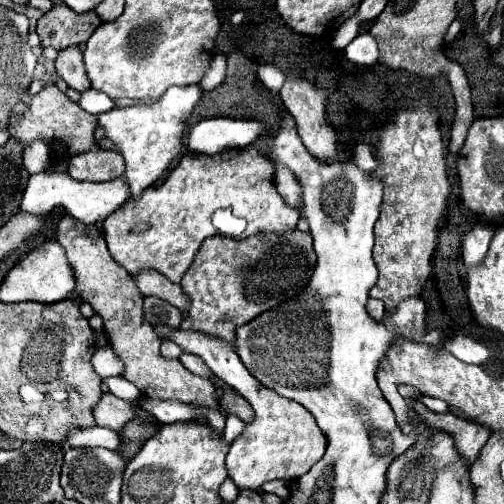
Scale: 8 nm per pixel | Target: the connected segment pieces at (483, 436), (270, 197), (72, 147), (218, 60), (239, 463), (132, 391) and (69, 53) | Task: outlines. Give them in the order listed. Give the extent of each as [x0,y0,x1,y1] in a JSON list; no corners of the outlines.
[[414,400,490,465],[104,149,300,283],[8,85,96,161],[202,55,226,89],[166,329,326,491],[104,377,140,401],[56,47,90,93]]

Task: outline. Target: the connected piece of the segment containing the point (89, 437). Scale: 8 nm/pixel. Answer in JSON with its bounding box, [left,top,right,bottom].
[60,427,120,451]

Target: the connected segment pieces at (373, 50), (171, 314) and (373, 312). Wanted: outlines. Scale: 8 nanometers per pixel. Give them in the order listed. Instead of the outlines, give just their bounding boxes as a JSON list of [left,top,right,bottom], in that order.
[[344,33,378,65],[144,297,182,327],[367,298,386,320]]

